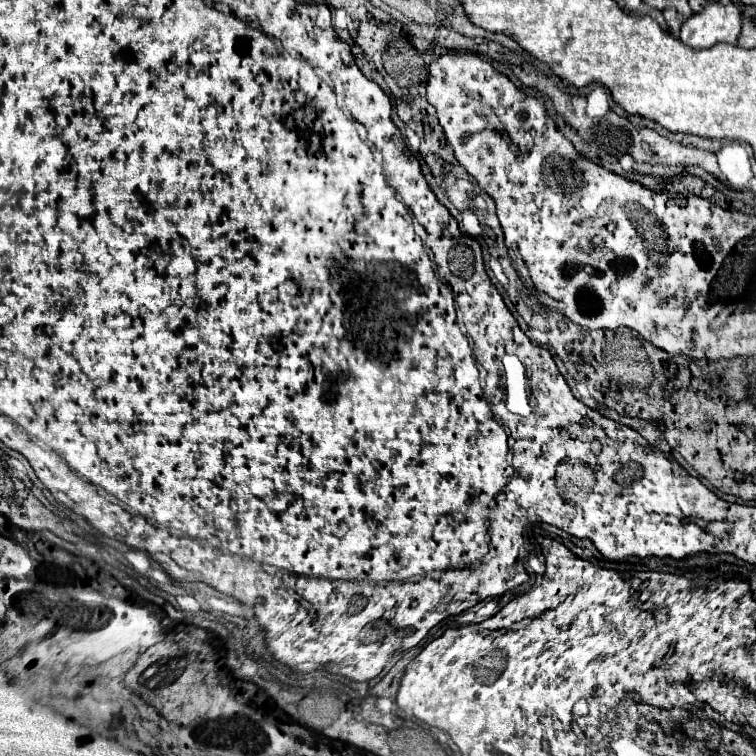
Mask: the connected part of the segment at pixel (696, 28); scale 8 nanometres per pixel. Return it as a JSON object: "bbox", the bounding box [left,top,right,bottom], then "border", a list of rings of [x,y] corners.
{"bbox":[679,4,741,48],"border":[[[709,4],[705,10],[687,18],[681,26],[679,40],[691,48],[709,48],[717,42],[735,44],[741,32],[741,8],[735,4]]]}

